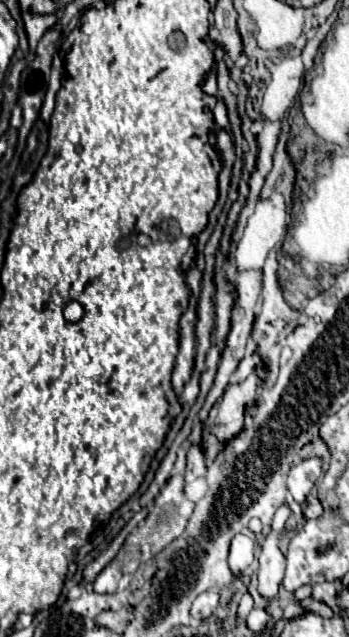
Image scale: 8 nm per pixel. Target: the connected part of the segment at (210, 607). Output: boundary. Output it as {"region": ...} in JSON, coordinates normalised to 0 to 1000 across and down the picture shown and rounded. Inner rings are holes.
{"region":[[[582,929],[553,945],[547,967],[553,970],[593,970],[622,958],[622,951],[628,951],[628,929]]]}

